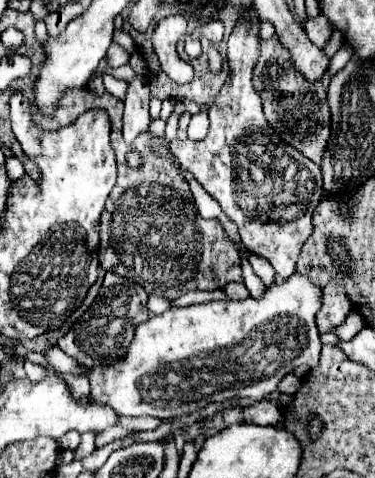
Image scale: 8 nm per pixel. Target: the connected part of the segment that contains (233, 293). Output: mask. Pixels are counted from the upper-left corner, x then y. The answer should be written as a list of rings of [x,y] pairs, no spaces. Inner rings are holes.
[[[228,283],[222,291],[226,293],[228,299],[246,299],[250,295],[248,289],[244,287],[244,283]]]

